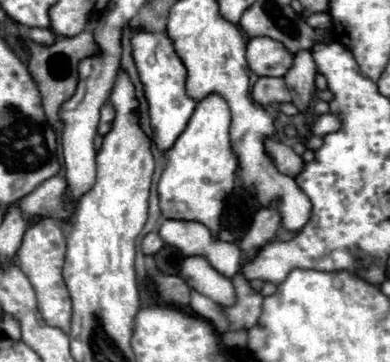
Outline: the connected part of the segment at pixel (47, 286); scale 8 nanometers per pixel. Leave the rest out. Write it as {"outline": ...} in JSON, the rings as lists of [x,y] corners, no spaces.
{"outline":[[[44,217],[44,219],[36,219],[34,223],[28,225],[22,245],[16,253],[16,263],[26,273],[26,277],[30,279],[30,283],[36,291],[38,309],[40,309],[44,321],[48,325],[58,327],[64,333],[68,333],[70,331],[70,317],[72,317],[72,303],[70,303],[70,295],[68,295],[68,289],[62,279],[64,257],[66,257],[66,233],[58,225],[58,221]]]}

